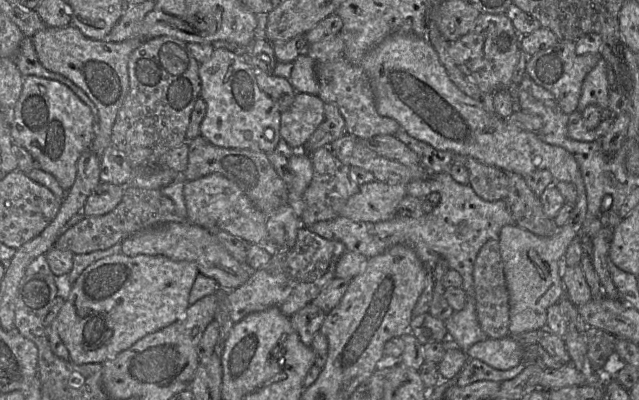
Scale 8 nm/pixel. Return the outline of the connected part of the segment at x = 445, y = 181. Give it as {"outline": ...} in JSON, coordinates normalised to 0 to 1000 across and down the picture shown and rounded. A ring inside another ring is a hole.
{"outline":[[[701,430],[673,433],[670,440],[645,450],[635,463],[637,483],[653,493],[668,493],[674,480],[689,488],[687,508],[671,533],[643,545],[620,538],[604,553],[556,555],[543,543],[527,540],[499,553],[480,568],[496,588],[521,603],[535,605],[543,625],[585,643],[613,615],[629,610],[643,618],[667,665],[687,648],[696,648],[706,673],[723,693],[723,723],[729,733],[728,768],[696,803],[701,828],[701,863],[707,860],[729,880],[746,855],[764,843],[753,823],[745,790],[745,753],[740,703],[740,673],[753,618],[764,600],[778,600],[784,573],[806,560],[789,500],[761,503],[750,493],[732,460],[714,455]]]}

